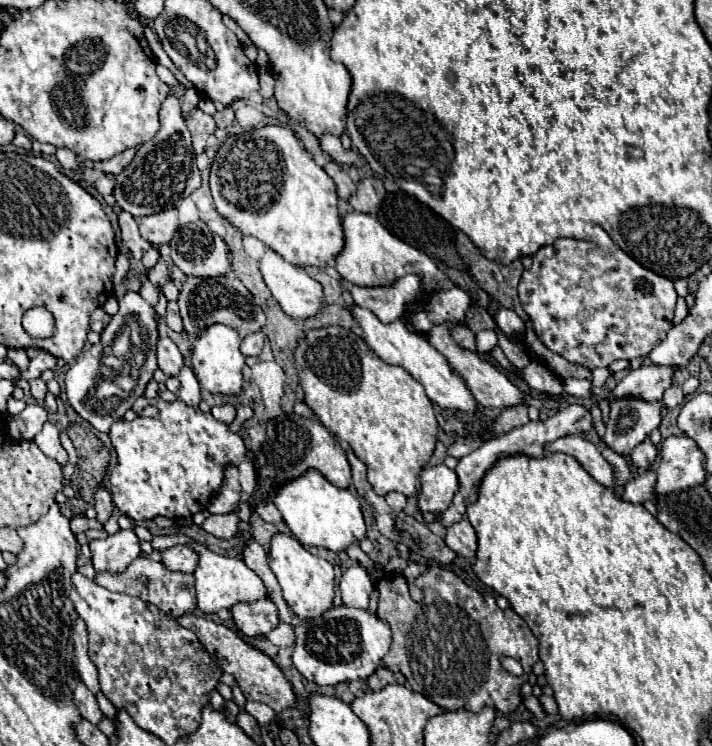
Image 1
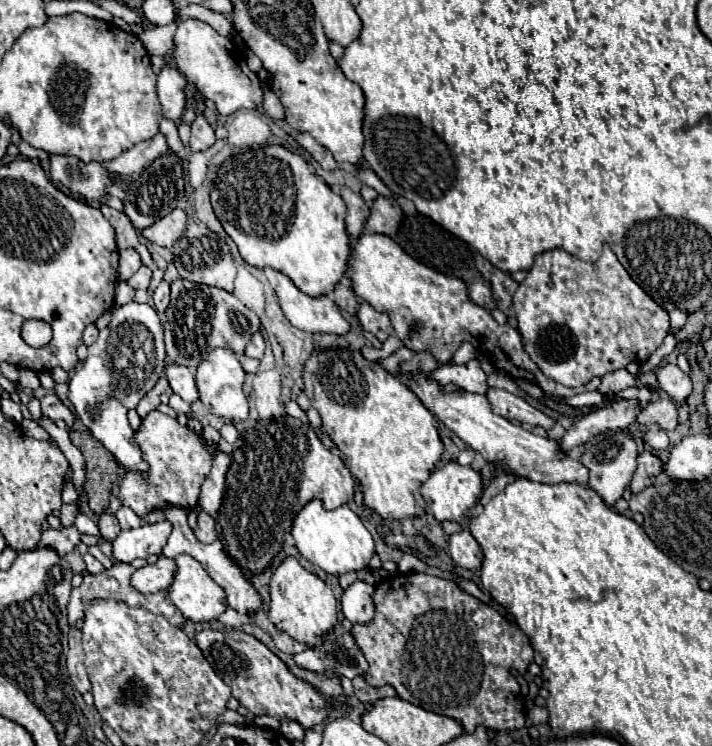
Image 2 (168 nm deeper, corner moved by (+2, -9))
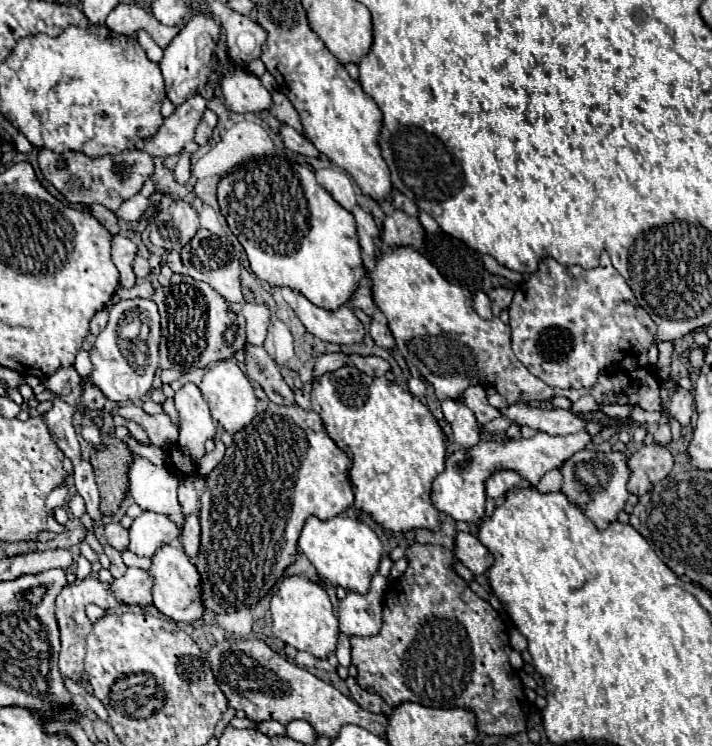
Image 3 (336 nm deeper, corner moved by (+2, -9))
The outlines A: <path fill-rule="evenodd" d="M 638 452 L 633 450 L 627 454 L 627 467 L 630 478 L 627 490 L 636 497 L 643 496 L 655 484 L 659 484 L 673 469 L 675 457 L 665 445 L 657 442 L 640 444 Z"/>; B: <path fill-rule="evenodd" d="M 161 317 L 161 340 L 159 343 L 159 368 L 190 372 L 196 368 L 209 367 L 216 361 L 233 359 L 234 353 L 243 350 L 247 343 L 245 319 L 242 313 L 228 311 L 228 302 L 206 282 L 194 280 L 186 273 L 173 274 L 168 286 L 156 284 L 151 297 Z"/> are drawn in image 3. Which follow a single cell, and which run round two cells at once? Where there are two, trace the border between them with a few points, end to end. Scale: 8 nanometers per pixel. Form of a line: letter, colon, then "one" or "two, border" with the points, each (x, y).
A: one
B: one

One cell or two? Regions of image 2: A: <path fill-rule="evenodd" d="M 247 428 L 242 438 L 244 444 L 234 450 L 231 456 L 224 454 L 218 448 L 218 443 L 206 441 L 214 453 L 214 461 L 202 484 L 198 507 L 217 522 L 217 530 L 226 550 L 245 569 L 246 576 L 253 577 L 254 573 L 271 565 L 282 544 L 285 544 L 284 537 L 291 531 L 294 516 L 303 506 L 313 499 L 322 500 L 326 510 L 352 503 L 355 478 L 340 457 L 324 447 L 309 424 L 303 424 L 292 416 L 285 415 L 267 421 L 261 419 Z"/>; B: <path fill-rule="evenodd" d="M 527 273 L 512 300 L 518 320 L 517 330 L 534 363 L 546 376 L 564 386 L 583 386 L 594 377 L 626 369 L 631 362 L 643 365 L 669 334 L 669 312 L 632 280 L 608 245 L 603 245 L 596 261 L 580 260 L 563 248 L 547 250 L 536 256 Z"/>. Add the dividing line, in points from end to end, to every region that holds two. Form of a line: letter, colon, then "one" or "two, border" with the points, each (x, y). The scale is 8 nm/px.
A: two, border (231, 456), (231, 463), (225, 475), (225, 494), (216, 520)
B: one

